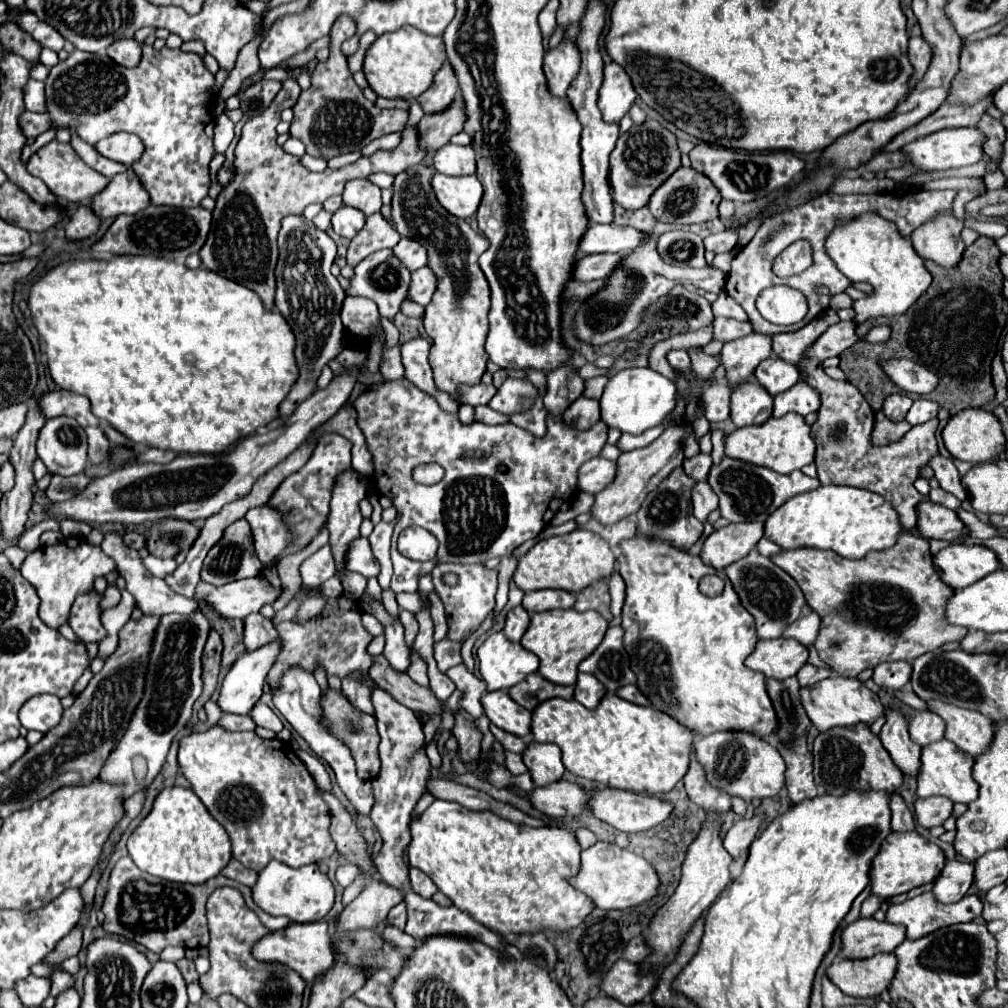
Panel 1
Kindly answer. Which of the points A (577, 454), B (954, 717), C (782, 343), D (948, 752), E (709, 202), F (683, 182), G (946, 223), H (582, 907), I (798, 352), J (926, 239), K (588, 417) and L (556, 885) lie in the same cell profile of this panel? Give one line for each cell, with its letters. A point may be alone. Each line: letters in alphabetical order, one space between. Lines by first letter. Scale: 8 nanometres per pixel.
A
B
C I
D
E F
G J
H L
K

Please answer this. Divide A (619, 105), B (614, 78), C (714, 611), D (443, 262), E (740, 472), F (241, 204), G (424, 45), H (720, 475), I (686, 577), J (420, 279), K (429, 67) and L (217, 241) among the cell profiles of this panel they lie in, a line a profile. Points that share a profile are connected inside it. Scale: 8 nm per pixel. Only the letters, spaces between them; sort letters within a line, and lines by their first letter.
A B
C I
D
E H
F L
G K
J

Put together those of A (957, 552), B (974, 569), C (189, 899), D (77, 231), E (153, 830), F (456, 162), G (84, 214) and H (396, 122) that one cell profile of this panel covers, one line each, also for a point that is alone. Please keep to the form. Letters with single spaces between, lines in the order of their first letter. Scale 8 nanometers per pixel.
A B
C
D G
E
F
H

